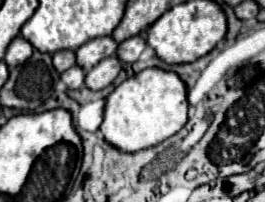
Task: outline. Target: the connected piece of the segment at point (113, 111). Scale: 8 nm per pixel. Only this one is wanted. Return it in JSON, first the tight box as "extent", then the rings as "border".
{"extent":[100,68,188,152],"border":[[[146,68],[132,78],[118,84],[108,96],[104,106],[104,122],[100,124],[102,138],[122,150],[138,152],[152,148],[166,138],[174,136],[188,120],[188,100],[186,86],[174,72],[164,72],[160,68]]]}

